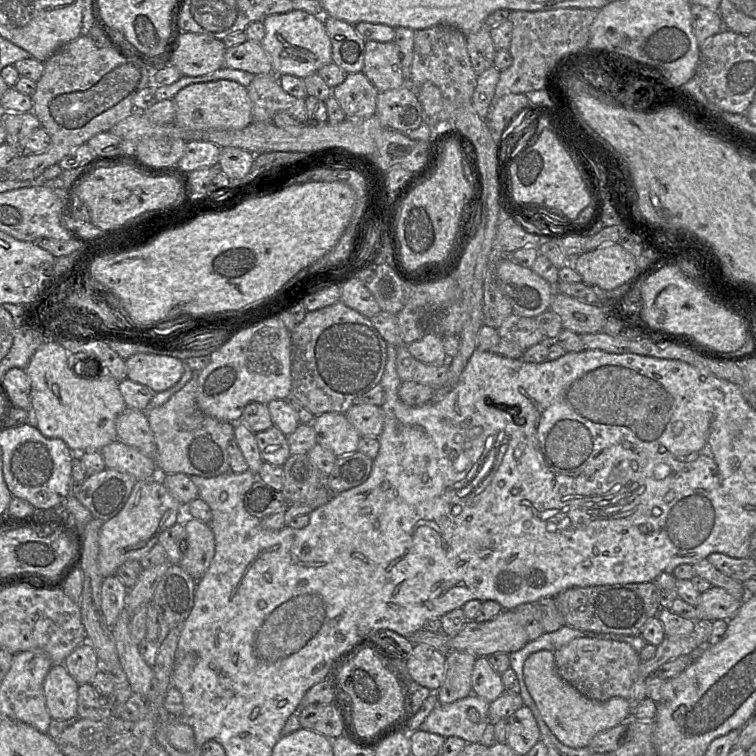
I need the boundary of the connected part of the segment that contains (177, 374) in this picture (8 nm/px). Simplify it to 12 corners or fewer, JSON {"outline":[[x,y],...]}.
{"outline":[[137,353],[125,363],[128,379],[153,392],[174,386],[185,362]]}

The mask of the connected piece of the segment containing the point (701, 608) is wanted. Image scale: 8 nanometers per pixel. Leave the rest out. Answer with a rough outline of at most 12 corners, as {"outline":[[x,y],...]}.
{"outline":[[723,588],[700,594],[696,620],[729,620],[742,602]]}

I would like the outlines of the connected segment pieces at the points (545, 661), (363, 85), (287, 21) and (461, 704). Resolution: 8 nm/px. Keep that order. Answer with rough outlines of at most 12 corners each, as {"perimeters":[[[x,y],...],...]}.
{"perimeters":[[[552,651],[523,674],[542,719],[567,747],[633,719],[627,699],[593,701],[563,680]],[[347,73],[332,95],[349,118],[376,113],[378,91]],[[323,16],[263,20],[273,73],[305,78],[332,61]],[[490,702],[437,704],[419,729],[480,743]]]}

